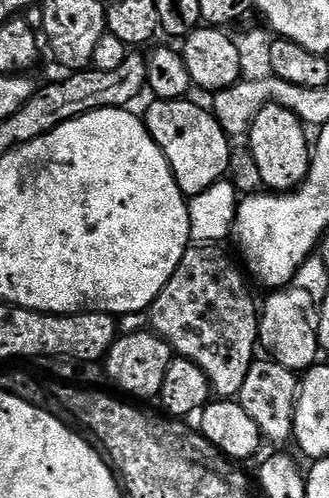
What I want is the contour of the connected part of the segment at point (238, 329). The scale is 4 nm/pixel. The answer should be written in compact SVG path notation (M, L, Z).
M191 245L190 249L184 252L176 272L172 272L172 280L164 284L164 288L156 296L148 311L149 329L159 334L177 357L192 360L192 364L200 367L210 382L211 391L222 400L234 400L239 397L249 369L256 361L254 349L258 350L260 346L258 337L260 306L258 302L254 303L254 294L250 291L251 283L243 267L235 259L234 262L217 245Z

